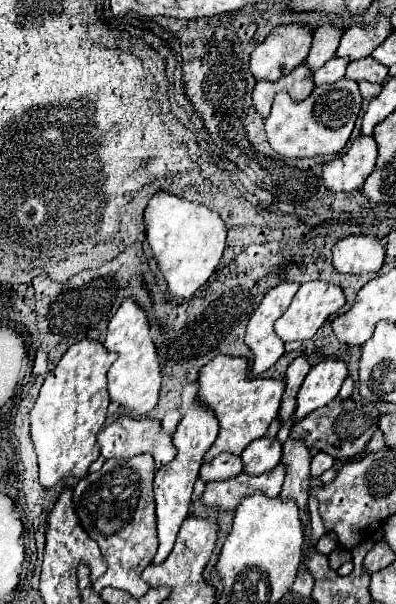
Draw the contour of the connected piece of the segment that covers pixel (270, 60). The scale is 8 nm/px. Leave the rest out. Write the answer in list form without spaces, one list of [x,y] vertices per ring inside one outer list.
[[[300,24],[276,26],[252,52],[250,72],[256,80],[278,80],[306,60],[312,44],[312,30]]]

